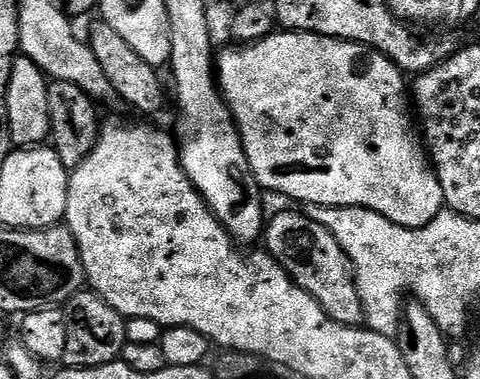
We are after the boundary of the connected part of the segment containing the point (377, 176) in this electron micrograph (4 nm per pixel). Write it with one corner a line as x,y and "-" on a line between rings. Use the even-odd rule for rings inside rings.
274,32
264,42
255,42
244,48
233,49
237,50
227,51
222,58
220,55
220,65
216,67
217,80
225,103
229,105
233,119
237,122
237,130
241,134
241,143
247,152
247,160
262,191
269,193
270,190
271,193
282,194
285,198
294,198
305,206
366,206
371,212
399,226
405,226
409,230
426,226
441,211
443,208
441,185
432,168
428,153
423,149
422,139
415,133
415,122
411,117
411,102
407,97
407,82
405,86
407,78
390,58
385,58
377,50
371,50
368,46
360,46
354,42
344,42
318,34
292,32

